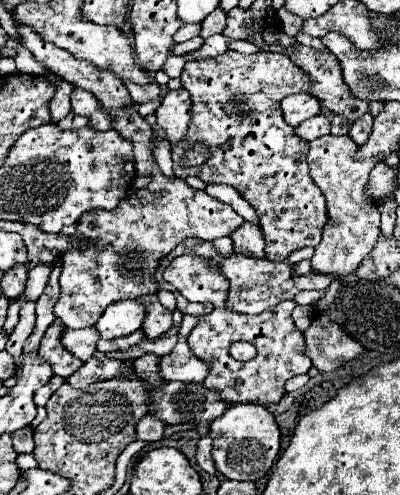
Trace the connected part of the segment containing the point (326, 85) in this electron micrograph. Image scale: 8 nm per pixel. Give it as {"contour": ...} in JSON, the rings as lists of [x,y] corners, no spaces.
{"contour":[[[296,45],[294,47],[294,53],[286,53],[288,57],[292,57],[292,61],[304,71],[310,75],[310,79],[314,81],[314,89],[310,89],[310,93],[320,99],[320,103],[332,111],[332,113],[342,113],[346,119],[352,119],[356,121],[358,117],[362,117],[366,111],[368,111],[368,101],[362,101],[358,97],[354,97],[342,77],[342,69],[340,69],[340,63],[334,55],[330,53],[320,53],[312,47],[304,47],[304,45]]]}

